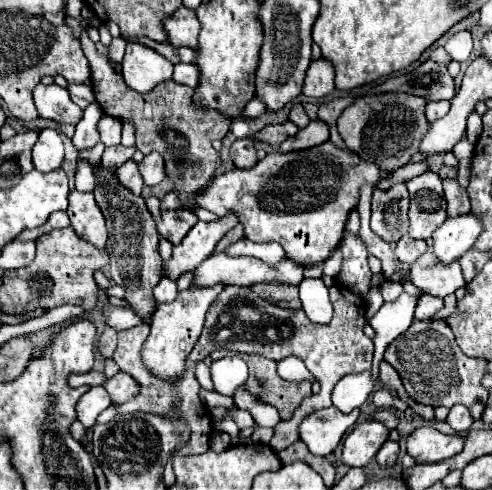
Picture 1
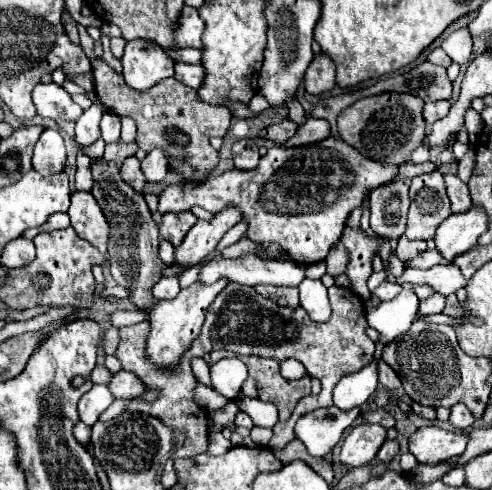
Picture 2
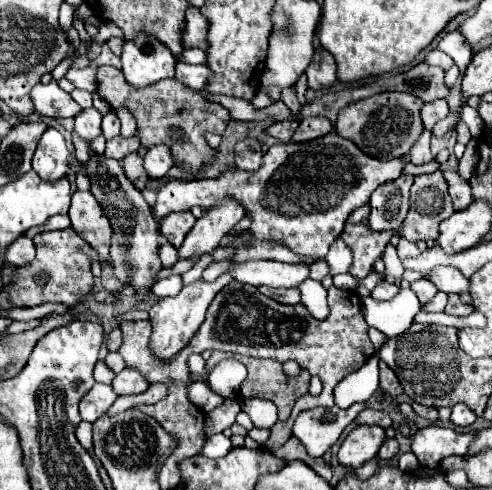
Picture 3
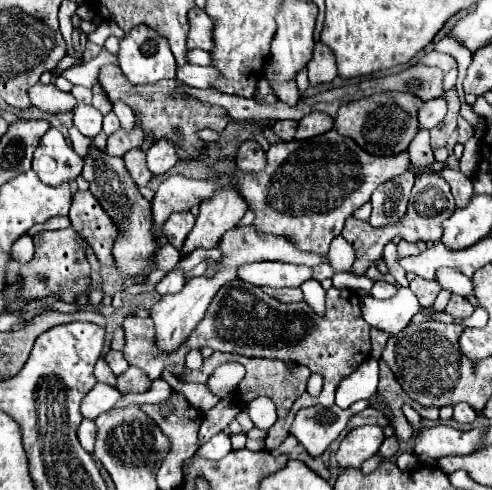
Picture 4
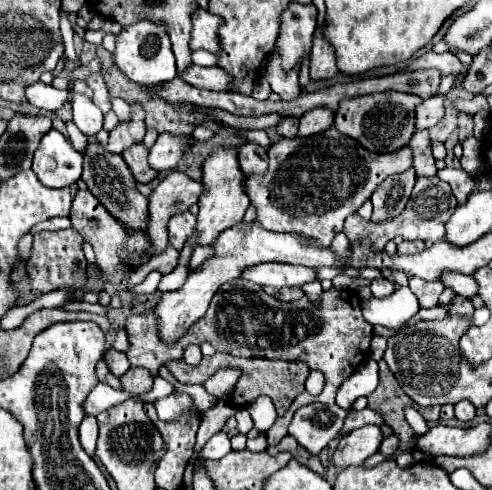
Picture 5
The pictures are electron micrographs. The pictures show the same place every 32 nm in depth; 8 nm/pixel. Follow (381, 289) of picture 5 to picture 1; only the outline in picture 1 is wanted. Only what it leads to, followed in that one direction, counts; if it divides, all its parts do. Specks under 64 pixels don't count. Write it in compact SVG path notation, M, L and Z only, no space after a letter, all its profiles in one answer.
M386 282L386 284L382 286L382 298L384 298L384 302L396 300L402 292L404 292L402 282Z

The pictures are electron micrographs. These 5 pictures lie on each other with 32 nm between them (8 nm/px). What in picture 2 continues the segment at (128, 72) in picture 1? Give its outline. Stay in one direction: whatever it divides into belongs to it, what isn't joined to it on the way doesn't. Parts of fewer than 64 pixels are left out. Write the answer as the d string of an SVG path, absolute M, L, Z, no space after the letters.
M142 38L126 42L122 68L126 84L140 92L156 86L164 78L174 76L174 62L164 54L164 50Z

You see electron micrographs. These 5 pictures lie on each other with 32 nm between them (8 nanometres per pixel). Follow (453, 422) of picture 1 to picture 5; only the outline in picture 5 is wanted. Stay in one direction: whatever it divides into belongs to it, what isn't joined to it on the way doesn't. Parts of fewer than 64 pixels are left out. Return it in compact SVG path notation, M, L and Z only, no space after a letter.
M462 400L454 406L454 416L460 420L460 422L470 422L474 416L476 416L476 408L468 402L468 400Z

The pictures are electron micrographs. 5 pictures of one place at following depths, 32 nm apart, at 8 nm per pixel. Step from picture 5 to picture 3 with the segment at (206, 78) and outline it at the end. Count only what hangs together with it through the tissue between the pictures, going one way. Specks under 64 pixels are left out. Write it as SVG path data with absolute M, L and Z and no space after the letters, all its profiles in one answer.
M184 62L176 64L176 76L174 78L192 90L204 88L210 76L212 76L212 72L206 66L192 66L192 64L184 64Z

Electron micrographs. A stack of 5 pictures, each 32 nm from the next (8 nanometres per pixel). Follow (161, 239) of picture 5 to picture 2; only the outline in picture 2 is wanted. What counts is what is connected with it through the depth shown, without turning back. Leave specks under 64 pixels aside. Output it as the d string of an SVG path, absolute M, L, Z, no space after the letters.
M332 136L328 140L322 140L312 146L302 148L282 148L274 146L266 152L266 156L260 160L256 170L228 170L216 178L208 178L202 184L196 186L170 186L162 192L158 212L180 212L190 210L192 206L202 206L208 212L220 212L220 208L226 208L228 204L236 204L242 212L242 220L248 224L246 236L252 242L268 244L276 242L280 244L296 262L302 264L316 264L322 262L330 248L340 240L342 230L346 226L348 214L358 208L366 196L368 190L378 188L384 182L390 182L398 172L398 166L378 164L368 158L364 158L358 150L350 148L344 140L334 140Z

